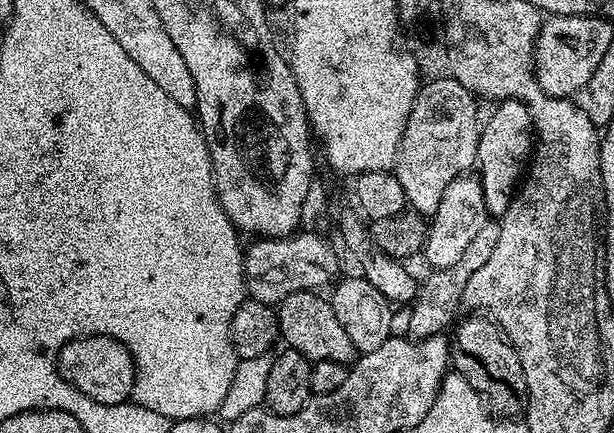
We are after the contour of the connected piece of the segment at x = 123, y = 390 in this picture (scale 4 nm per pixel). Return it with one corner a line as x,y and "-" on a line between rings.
78,336
59,351
59,373
71,387
98,404
127,404
135,385
135,363
129,350
112,336

